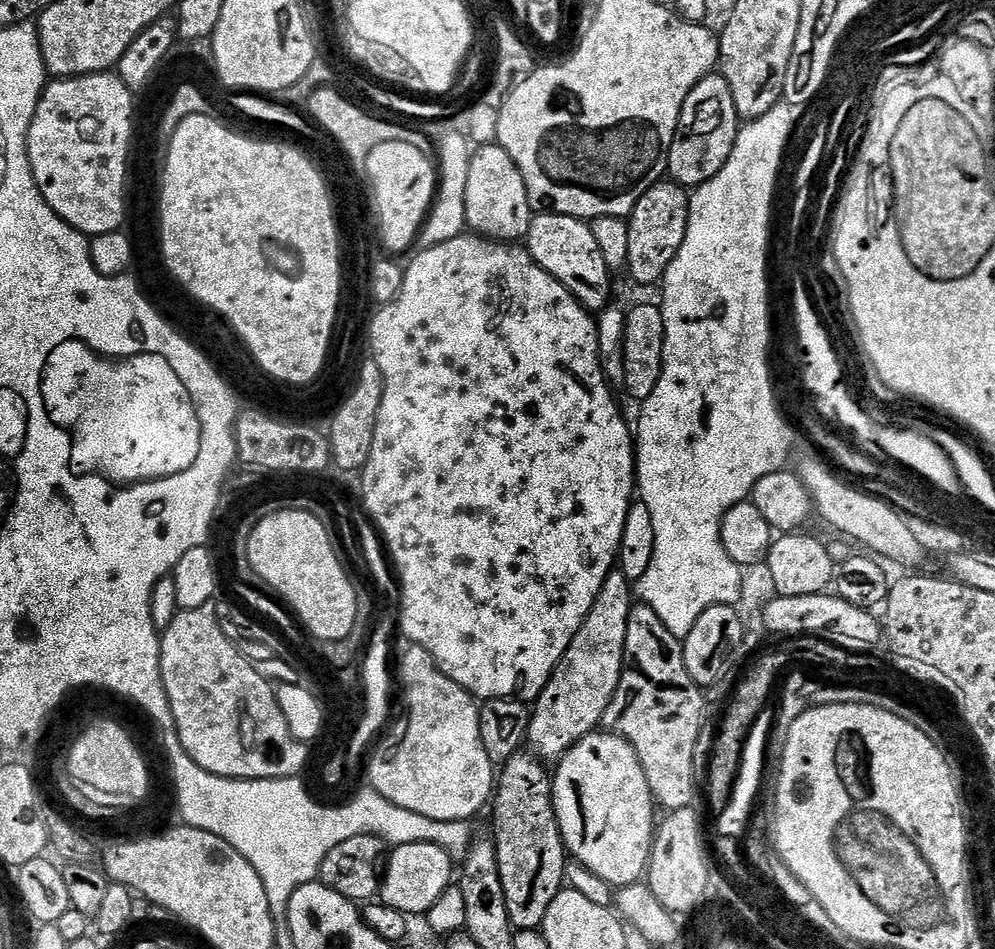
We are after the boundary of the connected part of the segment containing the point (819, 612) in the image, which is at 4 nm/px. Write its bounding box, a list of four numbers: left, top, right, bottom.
[762,594,882,646]

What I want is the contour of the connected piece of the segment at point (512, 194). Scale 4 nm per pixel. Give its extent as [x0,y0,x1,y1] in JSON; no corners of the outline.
[466,143,534,242]

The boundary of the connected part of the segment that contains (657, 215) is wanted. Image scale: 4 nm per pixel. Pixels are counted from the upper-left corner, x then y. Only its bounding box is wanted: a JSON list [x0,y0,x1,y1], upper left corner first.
[626,178,689,285]

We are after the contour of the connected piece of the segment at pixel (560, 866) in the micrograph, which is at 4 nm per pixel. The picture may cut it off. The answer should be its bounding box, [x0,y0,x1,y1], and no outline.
[490,751,566,930]

